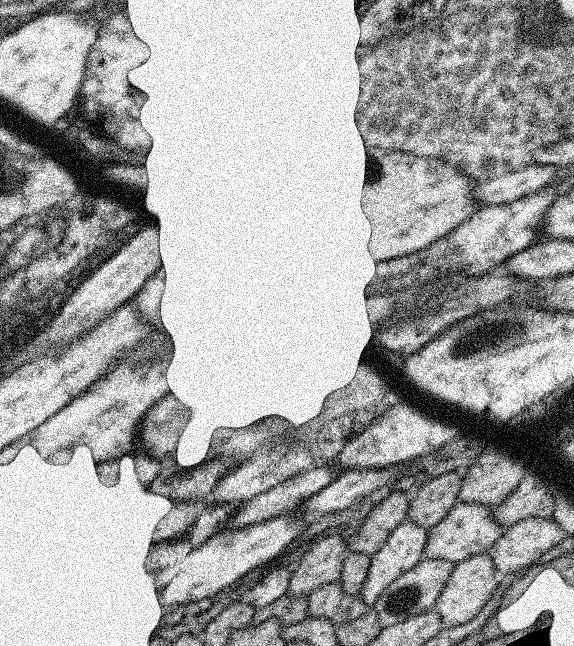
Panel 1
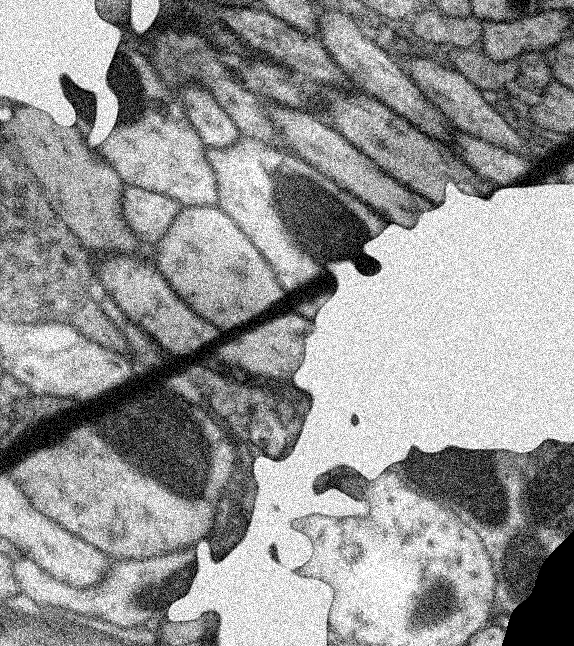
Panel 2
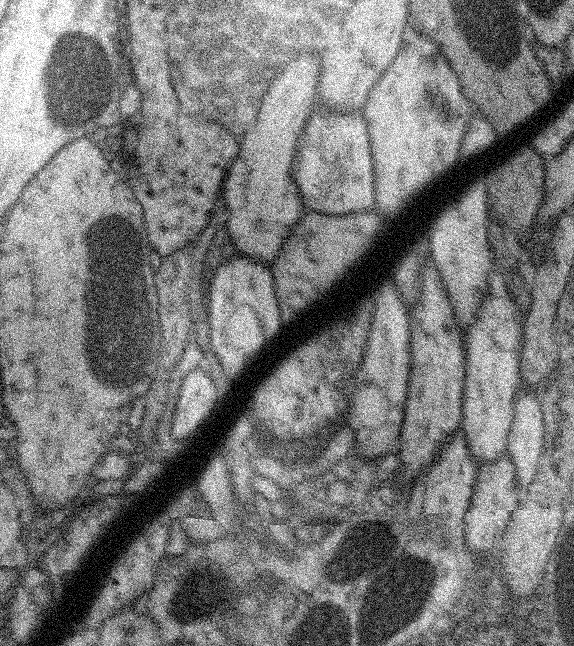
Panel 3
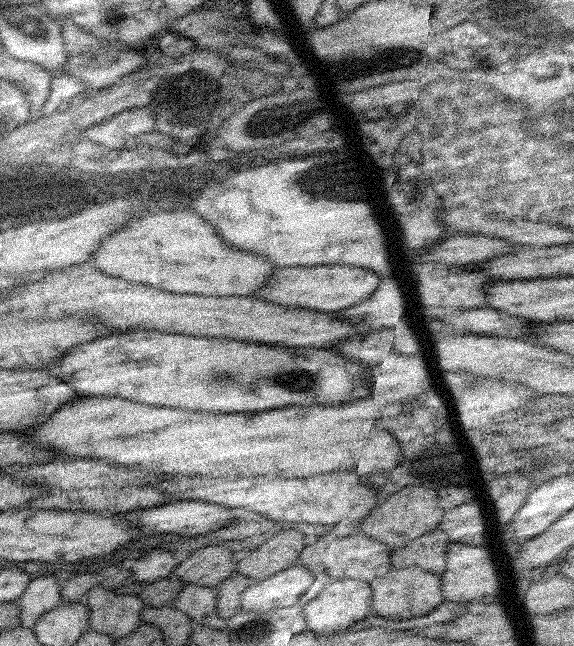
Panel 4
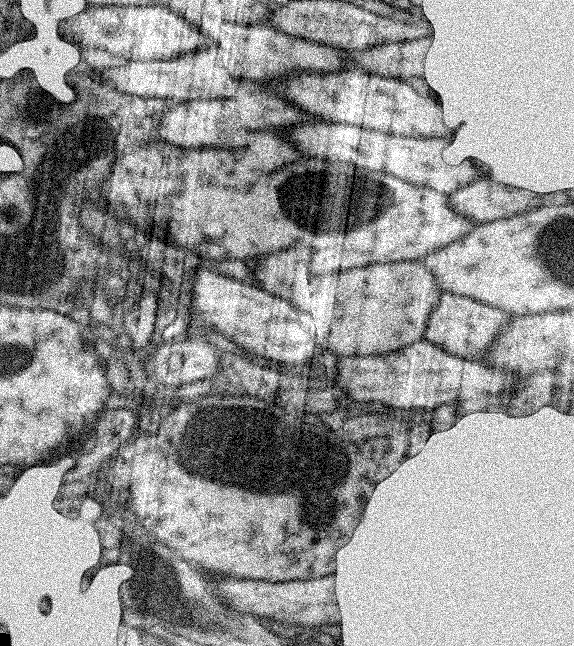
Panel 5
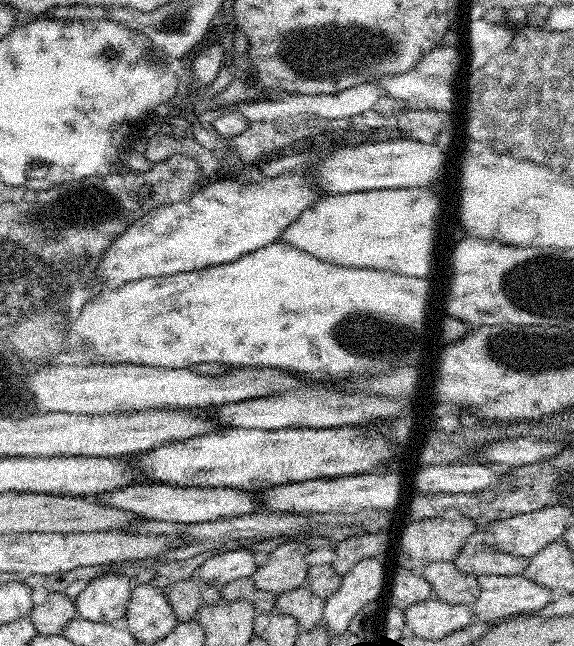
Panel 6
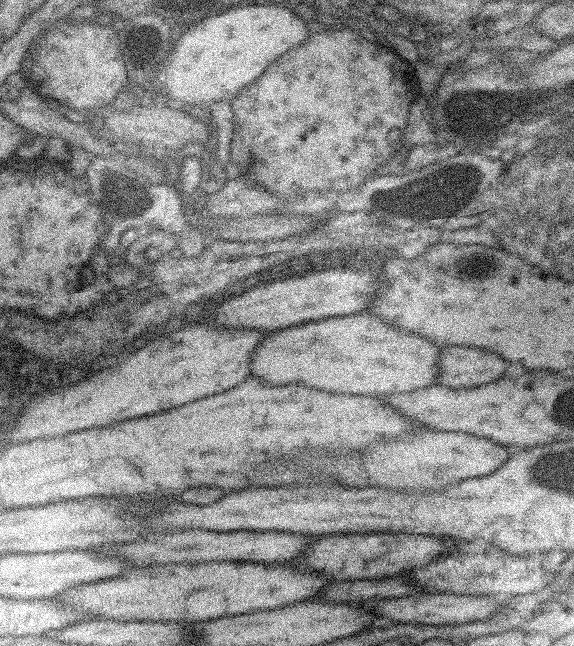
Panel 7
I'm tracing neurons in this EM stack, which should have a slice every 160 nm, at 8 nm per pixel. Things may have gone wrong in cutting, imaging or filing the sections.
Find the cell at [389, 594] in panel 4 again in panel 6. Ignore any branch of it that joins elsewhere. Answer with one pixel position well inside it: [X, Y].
[431, 619]

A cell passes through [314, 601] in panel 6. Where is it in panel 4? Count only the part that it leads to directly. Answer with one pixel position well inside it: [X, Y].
[199, 601]

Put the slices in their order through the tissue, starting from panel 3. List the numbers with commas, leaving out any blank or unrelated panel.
3, 5, 2, 6, 7, 1, 4

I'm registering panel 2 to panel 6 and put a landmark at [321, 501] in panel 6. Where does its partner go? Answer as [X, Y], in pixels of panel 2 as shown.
[471, 136]

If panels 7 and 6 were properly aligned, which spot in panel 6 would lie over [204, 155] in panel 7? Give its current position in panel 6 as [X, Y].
[232, 23]

